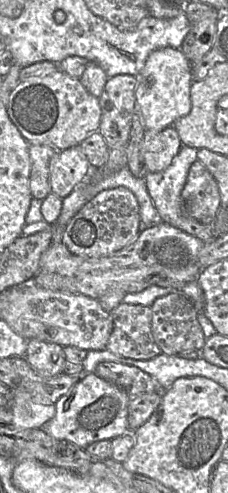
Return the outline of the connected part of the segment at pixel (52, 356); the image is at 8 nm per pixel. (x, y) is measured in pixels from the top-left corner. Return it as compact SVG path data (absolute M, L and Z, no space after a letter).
M38 339L27 340L27 350L24 358L43 377L63 374L66 363L62 346Z

